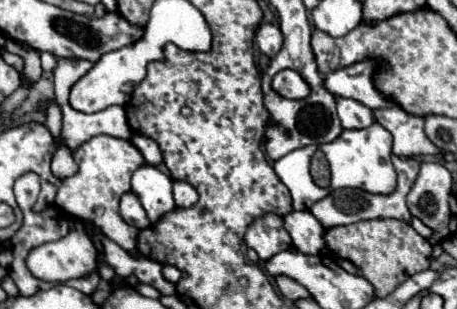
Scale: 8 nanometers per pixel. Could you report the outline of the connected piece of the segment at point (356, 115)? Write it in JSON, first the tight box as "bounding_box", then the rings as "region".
{"bounding_box":[337,97,373,129],"region":[[[339,97],[337,99],[337,111],[343,129],[363,129],[373,123],[373,111],[359,101]]]}

